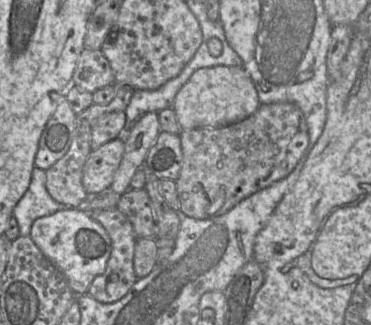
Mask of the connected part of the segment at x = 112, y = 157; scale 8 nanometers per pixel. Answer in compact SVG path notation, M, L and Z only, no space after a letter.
M117 138L91 151L83 167L82 184L89 194L99 194L110 189L122 156L124 141Z

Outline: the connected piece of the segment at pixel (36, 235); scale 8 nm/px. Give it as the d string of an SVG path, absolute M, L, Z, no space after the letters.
M64 209L36 219L29 237L65 277L76 296L88 293L95 277L104 273L111 253L111 240L105 229L91 214L78 209Z

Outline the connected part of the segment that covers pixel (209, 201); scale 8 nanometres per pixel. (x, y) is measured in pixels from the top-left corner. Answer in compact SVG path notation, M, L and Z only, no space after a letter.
M293 103L260 104L248 118L219 128L181 130L182 166L176 182L180 212L194 219L223 215L243 199L285 178L308 145L305 117Z

